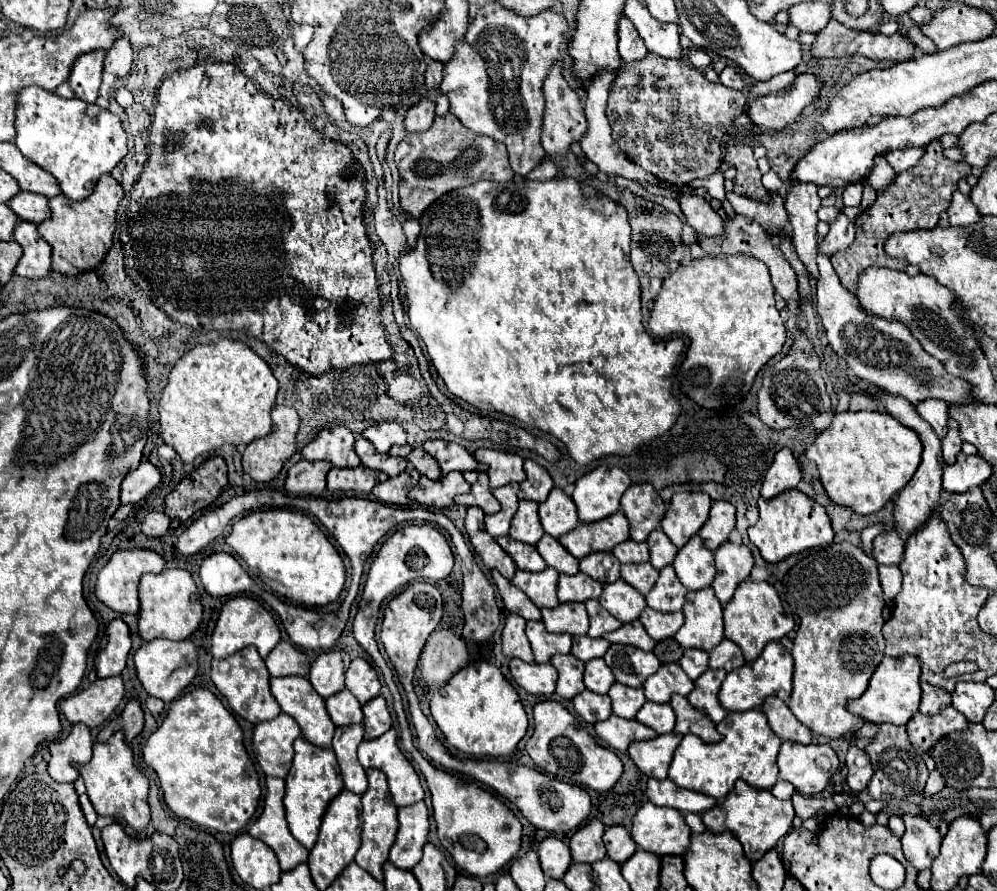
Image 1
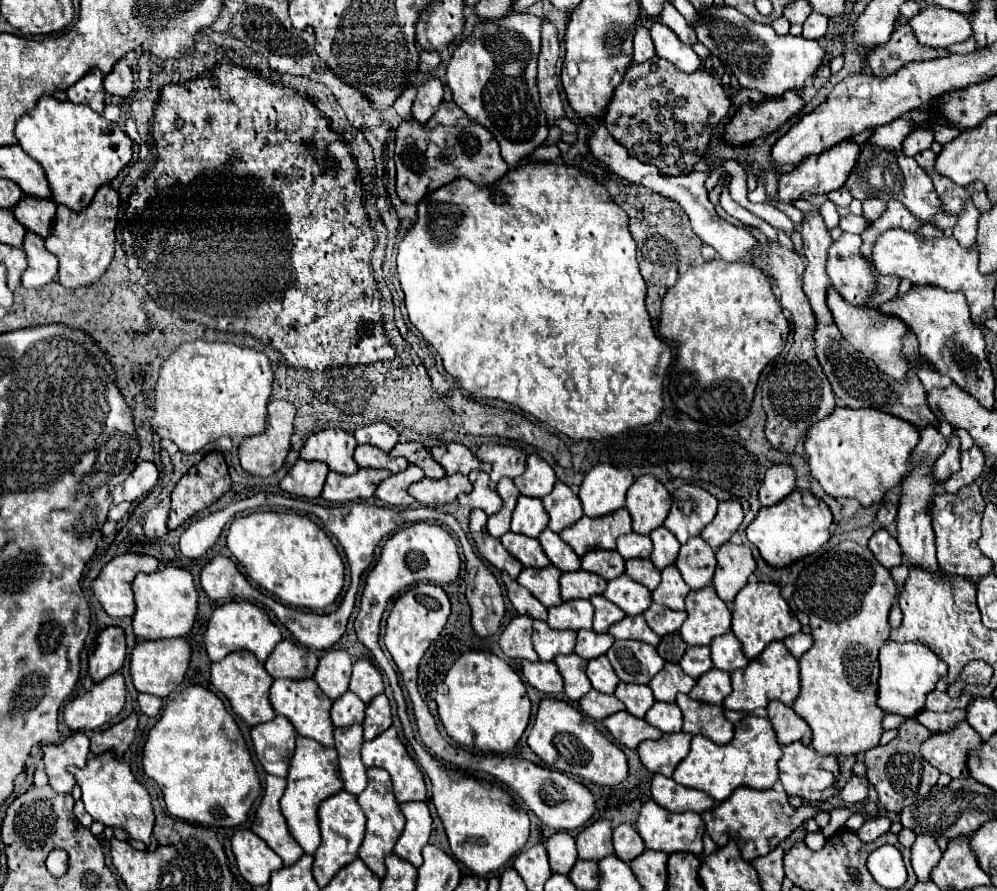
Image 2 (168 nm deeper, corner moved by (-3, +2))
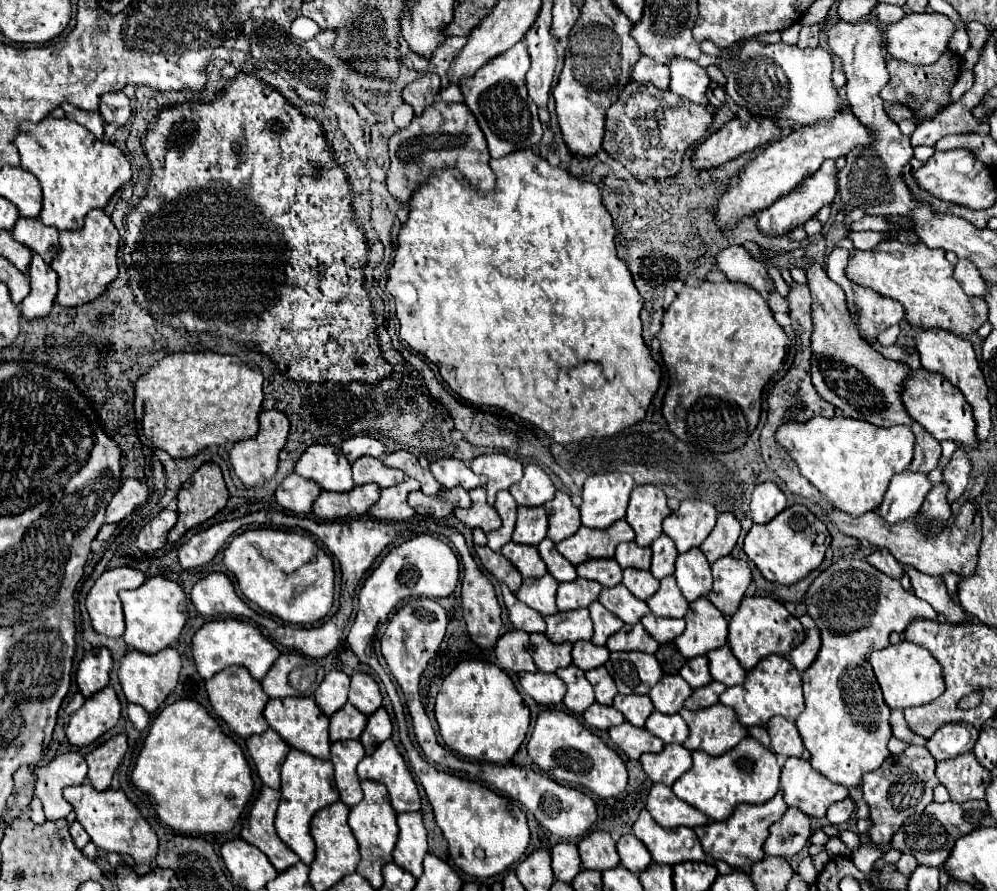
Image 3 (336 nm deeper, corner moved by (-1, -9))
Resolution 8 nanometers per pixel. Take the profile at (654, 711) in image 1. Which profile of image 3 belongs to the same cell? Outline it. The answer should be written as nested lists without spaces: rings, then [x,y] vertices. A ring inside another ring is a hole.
[[[653,712],[649,718],[647,718],[647,724],[645,728],[661,738],[665,744],[671,744],[671,742],[679,742],[683,744],[689,736],[689,728],[685,724],[685,720],[679,716],[679,714],[661,714],[661,712]]]

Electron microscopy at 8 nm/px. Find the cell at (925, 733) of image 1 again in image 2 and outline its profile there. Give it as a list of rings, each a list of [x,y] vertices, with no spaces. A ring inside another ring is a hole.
[[[959,721],[953,729],[931,733],[929,739],[921,743],[921,755],[941,773],[951,777],[967,777],[967,751],[979,743],[979,733],[967,721]]]

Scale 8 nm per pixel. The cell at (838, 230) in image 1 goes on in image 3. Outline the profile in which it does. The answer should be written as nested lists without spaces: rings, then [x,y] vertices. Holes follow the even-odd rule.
[[[853,284],[853,290],[855,290],[857,306],[859,306],[859,320],[855,322],[859,328],[859,334],[877,336],[889,326],[899,324],[903,320],[903,310],[899,302],[881,298],[873,290],[865,290],[857,284]]]

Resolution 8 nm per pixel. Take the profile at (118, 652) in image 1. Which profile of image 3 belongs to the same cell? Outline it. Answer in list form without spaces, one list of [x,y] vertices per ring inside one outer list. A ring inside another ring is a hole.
[[[93,648],[85,652],[83,660],[77,666],[77,686],[79,692],[89,698],[109,682],[109,670],[113,666],[113,658],[107,648]]]

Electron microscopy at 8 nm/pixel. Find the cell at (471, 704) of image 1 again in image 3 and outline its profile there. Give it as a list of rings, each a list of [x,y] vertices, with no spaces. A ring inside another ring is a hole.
[[[467,660],[443,680],[437,694],[435,718],[447,748],[459,756],[503,764],[513,758],[529,728],[529,708],[523,704],[511,678],[495,664]]]

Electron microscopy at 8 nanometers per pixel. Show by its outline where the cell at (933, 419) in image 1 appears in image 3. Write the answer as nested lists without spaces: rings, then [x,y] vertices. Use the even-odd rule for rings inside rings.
[[[905,470],[893,476],[889,490],[883,498],[883,504],[879,506],[881,518],[887,524],[897,524],[915,518],[929,490],[931,490],[931,482],[925,474],[915,474]]]

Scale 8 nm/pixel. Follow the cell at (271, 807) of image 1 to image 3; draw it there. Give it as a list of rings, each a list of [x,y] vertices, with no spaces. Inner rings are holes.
[[[263,786],[255,804],[249,810],[249,826],[247,832],[241,832],[241,838],[253,846],[257,846],[269,862],[275,866],[277,872],[283,872],[299,862],[299,858],[281,842],[275,832],[273,818],[279,806],[279,790]]]

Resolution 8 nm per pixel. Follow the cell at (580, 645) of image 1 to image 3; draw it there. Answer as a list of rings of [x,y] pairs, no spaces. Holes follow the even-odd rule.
[[[575,642],[573,644],[573,664],[581,670],[593,670],[603,666],[609,660],[609,650],[605,646],[595,646],[593,642]]]

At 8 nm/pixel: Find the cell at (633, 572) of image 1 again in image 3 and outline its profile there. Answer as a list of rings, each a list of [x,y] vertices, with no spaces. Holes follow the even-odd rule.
[[[625,568],[623,570],[623,584],[629,588],[631,594],[635,594],[639,600],[647,600],[653,596],[659,588],[659,580],[653,578],[651,572],[637,570],[637,568]]]

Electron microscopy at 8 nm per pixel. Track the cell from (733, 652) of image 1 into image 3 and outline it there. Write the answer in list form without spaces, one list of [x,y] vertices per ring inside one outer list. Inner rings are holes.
[[[729,646],[709,652],[707,658],[709,658],[709,670],[711,670],[713,680],[725,686],[737,686],[745,680],[745,670],[739,664],[739,660],[733,656]]]

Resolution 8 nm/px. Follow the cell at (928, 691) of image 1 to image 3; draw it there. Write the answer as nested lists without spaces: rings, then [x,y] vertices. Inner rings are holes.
[[[945,724],[941,730],[937,730],[937,734],[933,734],[933,738],[927,740],[927,748],[937,762],[957,758],[959,754],[965,754],[973,748],[973,744],[977,742],[977,734],[979,730],[973,726]]]

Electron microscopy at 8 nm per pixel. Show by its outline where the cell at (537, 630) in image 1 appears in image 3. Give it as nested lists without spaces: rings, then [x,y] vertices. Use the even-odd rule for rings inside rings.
[[[531,634],[529,652],[541,672],[555,672],[571,664],[571,644],[553,644],[545,634]]]

